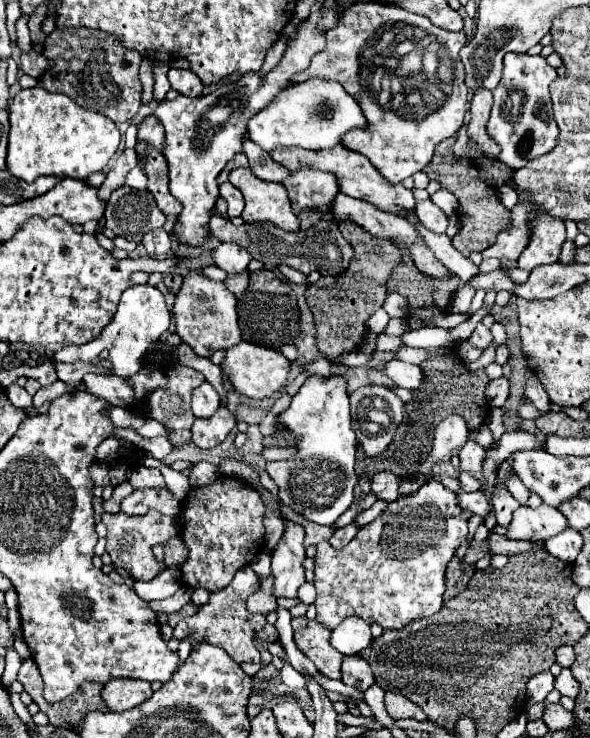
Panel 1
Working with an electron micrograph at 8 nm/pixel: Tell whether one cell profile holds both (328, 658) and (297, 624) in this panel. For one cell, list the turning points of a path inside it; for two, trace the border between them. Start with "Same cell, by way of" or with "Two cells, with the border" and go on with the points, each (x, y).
Same cell, by way of (326, 650), (306, 632)

